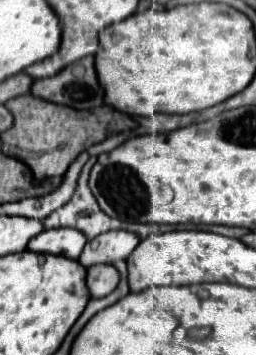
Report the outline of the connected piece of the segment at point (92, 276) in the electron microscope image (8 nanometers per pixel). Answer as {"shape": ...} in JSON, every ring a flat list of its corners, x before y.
{"shape":[[91,265,87,267,87,287,91,297,109,295,119,283,119,273,113,265]]}

